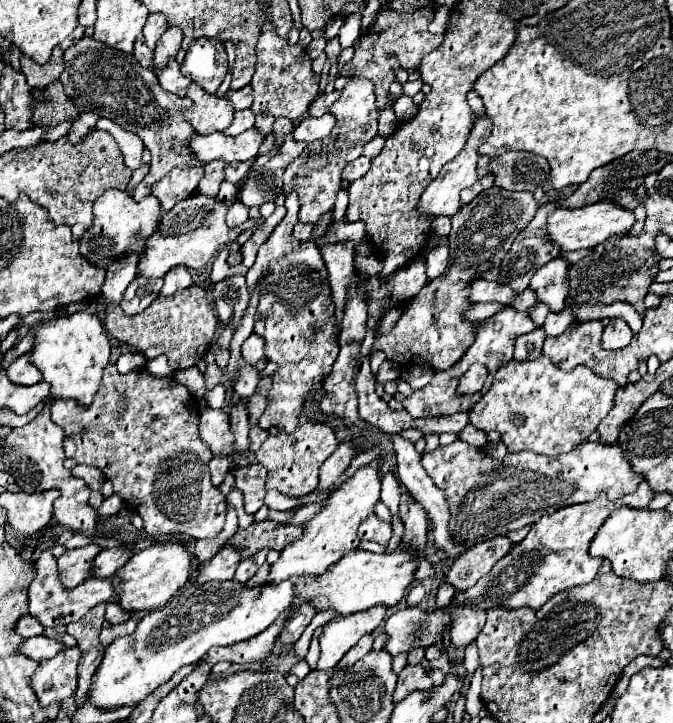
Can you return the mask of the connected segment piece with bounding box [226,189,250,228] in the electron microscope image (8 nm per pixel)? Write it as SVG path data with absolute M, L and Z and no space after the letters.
M235 189L231 195L231 198L234 199L234 203L226 215L226 223L230 228L243 224L250 217L248 209L239 201L239 197L234 196L239 196L238 189Z

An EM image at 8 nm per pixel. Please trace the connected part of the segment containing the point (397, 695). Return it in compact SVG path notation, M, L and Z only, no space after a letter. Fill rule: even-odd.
M407 665L397 679L397 689L393 693L393 703L397 705L413 691L429 691L433 689L433 681L421 665Z

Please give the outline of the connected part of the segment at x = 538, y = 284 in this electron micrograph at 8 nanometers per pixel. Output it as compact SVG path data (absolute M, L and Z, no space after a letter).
M555 257L541 267L529 283L537 301L545 303L551 313L559 313L565 307L565 267L569 267L569 263L563 257Z

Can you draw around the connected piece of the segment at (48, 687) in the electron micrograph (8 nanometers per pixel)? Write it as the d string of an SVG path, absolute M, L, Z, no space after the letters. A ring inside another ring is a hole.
M63 647L55 657L39 661L31 677L31 689L35 691L39 705L49 707L71 697L77 689L77 663L81 657L79 647Z

